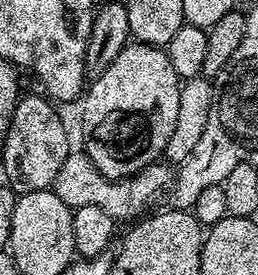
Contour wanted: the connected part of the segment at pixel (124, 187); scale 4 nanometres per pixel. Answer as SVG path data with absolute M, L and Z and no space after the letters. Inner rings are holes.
M72 152L62 164L62 172L58 172L54 189L56 195L70 207L94 204L98 208L103 208L105 212L110 212L112 218L123 220L132 217L135 219L141 212L147 211L148 201L158 197L163 190L165 193L173 181L173 167L164 160L154 161L142 172L132 174L128 178L107 178L102 176L102 172L98 172L98 168L94 168L87 154Z

